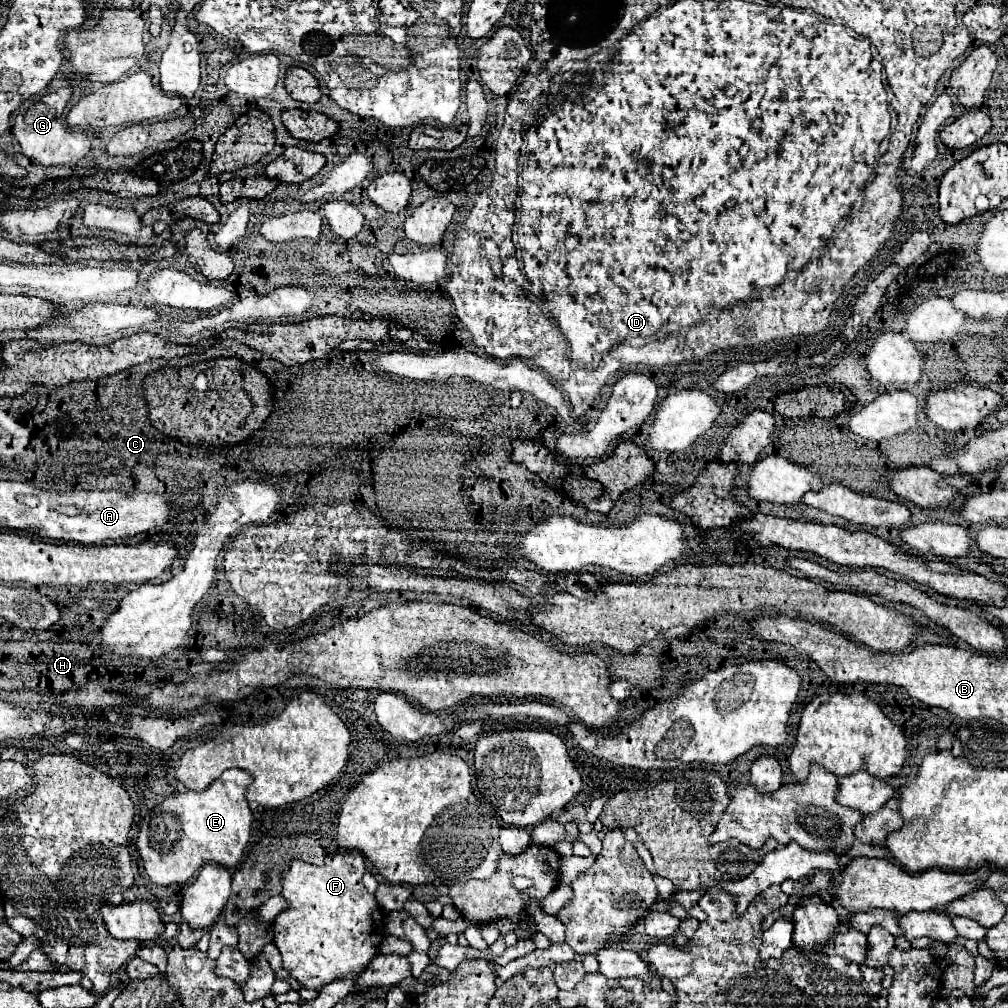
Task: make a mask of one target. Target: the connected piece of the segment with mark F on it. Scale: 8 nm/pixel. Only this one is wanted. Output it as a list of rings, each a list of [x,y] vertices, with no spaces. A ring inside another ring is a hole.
[[[357,850],[337,852],[325,858],[323,866],[307,864],[303,860],[291,860],[289,870],[281,874],[281,896],[285,898],[287,908],[273,920],[273,942],[283,954],[283,968],[305,988],[323,988],[337,978],[359,974],[363,966],[377,956],[379,944],[383,940],[383,912],[375,896],[365,890],[363,874],[365,858]]]

